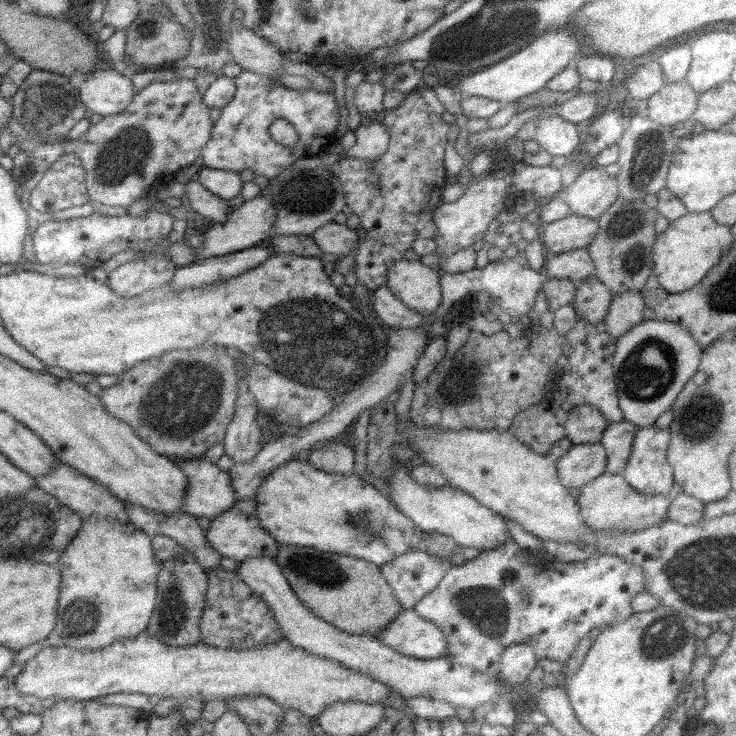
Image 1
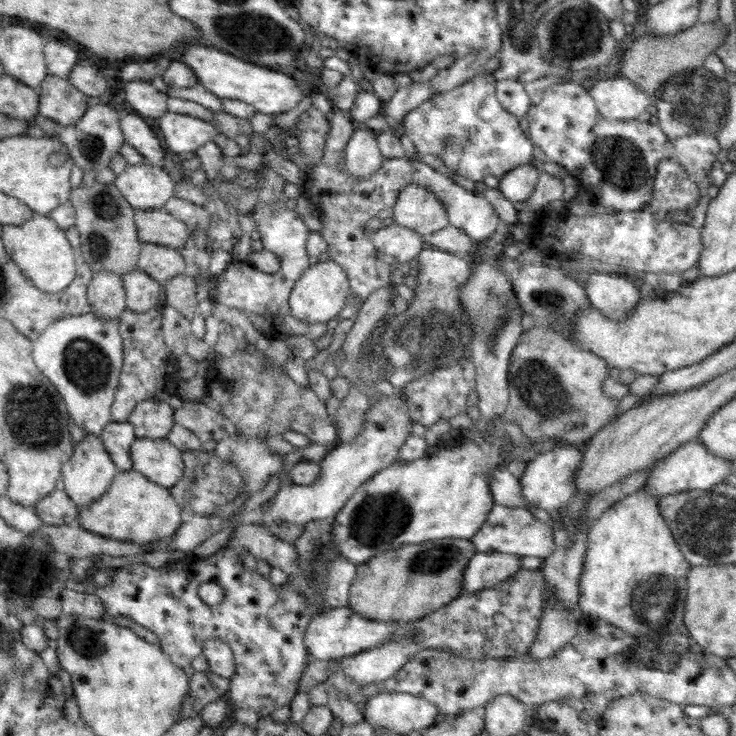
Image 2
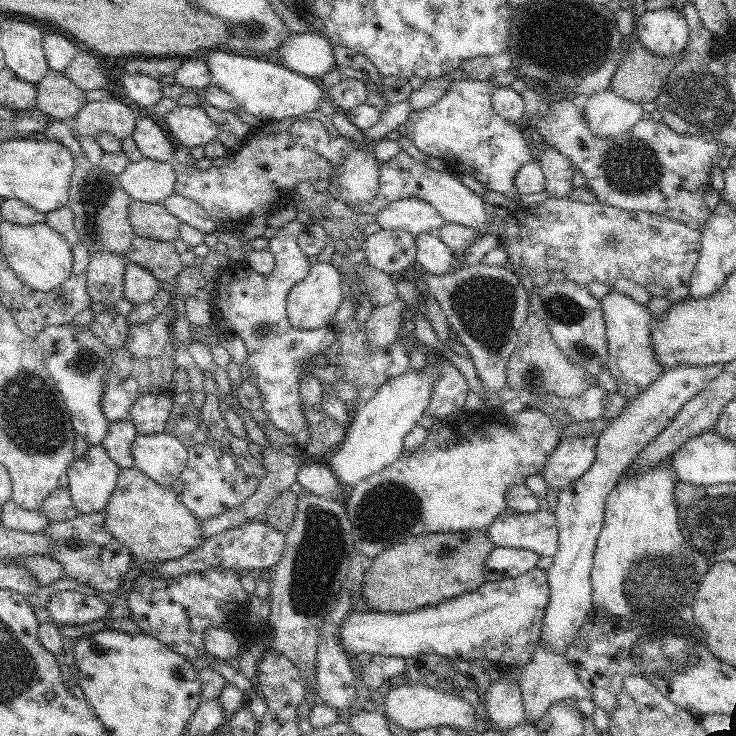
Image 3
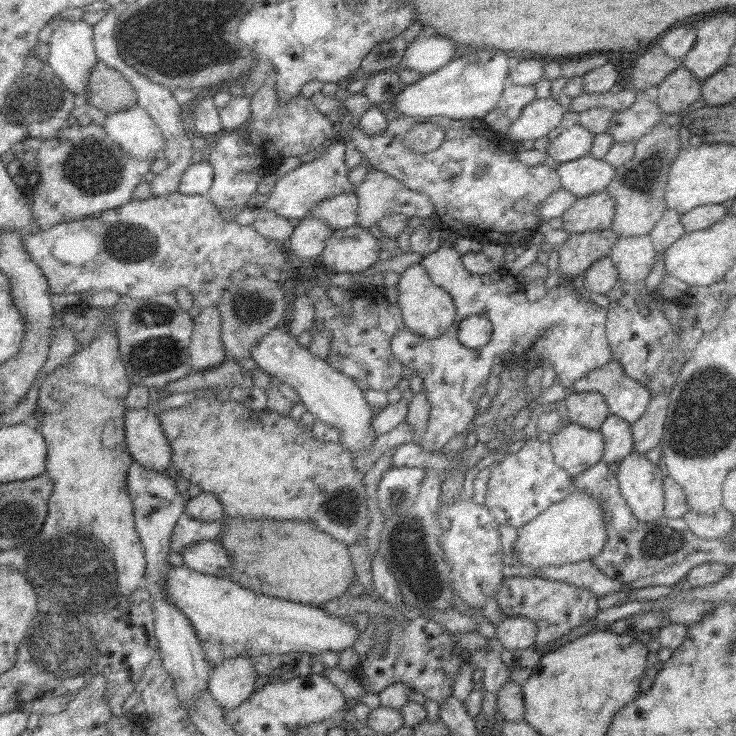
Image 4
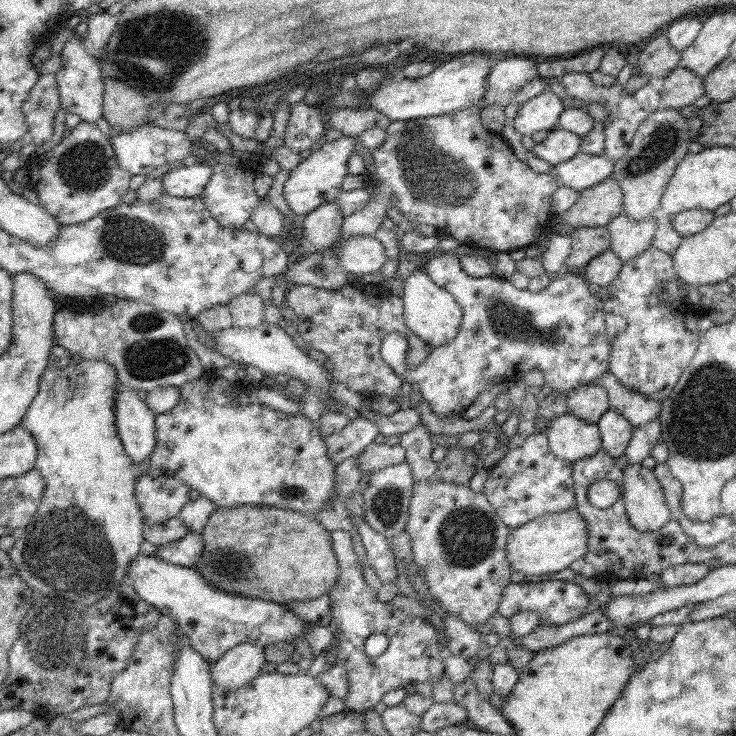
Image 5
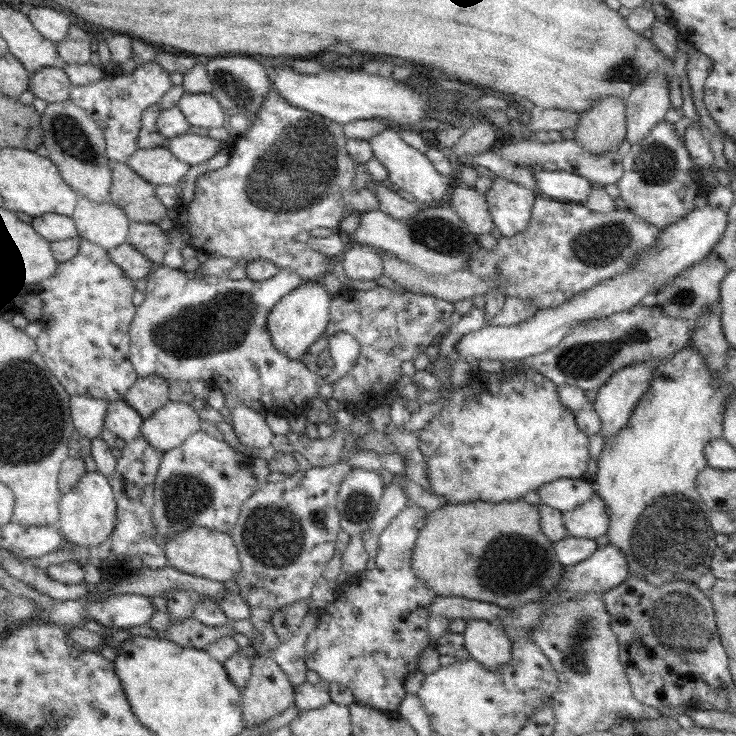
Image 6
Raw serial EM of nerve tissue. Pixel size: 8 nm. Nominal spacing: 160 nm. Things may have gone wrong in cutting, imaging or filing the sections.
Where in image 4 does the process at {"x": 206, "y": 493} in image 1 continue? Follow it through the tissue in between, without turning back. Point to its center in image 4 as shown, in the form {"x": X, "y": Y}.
{"x": 145, "y": 440}

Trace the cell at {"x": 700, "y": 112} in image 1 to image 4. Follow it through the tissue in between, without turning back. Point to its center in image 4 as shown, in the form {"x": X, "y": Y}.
{"x": 720, "y": 88}

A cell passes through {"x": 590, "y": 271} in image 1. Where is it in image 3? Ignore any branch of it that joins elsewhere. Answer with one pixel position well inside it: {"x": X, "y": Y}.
{"x": 161, "y": 257}

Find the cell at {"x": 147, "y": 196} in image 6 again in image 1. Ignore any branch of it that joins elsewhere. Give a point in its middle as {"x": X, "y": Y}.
{"x": 575, "y": 232}

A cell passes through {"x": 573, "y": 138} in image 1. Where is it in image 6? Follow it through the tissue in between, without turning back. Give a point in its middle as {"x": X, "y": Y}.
{"x": 203, "y": 110}

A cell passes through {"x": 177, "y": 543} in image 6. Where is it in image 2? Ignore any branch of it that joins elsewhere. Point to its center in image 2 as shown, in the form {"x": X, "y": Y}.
{"x": 134, "y": 510}

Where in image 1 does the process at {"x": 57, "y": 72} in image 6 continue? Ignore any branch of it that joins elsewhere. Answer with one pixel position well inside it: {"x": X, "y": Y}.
{"x": 676, "y": 101}

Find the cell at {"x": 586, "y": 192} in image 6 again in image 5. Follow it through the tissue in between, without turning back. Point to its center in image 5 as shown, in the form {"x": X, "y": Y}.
{"x": 184, "y": 182}

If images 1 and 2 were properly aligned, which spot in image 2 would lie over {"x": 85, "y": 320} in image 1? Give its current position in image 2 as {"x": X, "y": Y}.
{"x": 650, "y": 320}

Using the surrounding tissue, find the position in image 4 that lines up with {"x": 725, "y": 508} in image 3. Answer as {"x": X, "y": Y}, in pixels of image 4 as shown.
{"x": 10, "y": 508}

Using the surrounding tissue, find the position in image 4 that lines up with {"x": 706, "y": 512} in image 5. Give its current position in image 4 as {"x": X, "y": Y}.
{"x": 706, "y": 512}

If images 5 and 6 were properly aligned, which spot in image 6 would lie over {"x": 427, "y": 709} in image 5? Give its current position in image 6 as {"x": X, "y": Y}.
{"x": 308, "y": 709}

